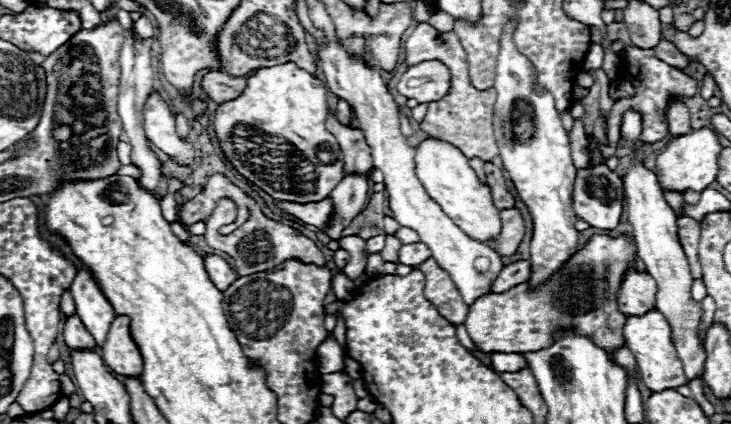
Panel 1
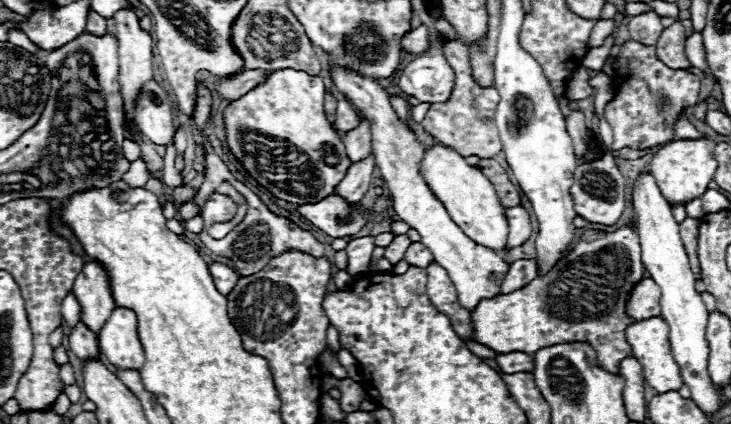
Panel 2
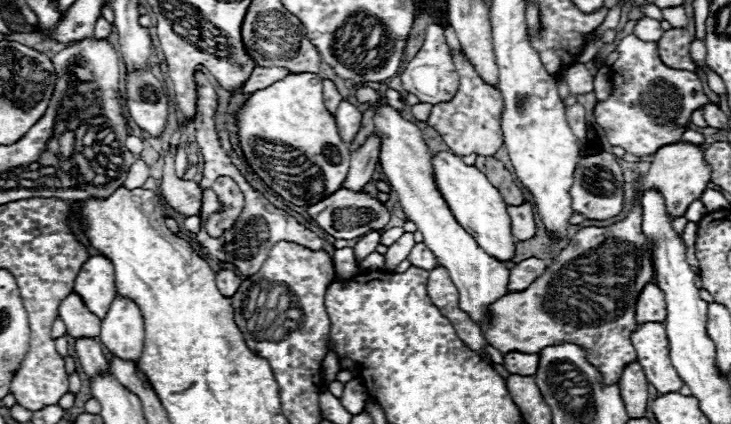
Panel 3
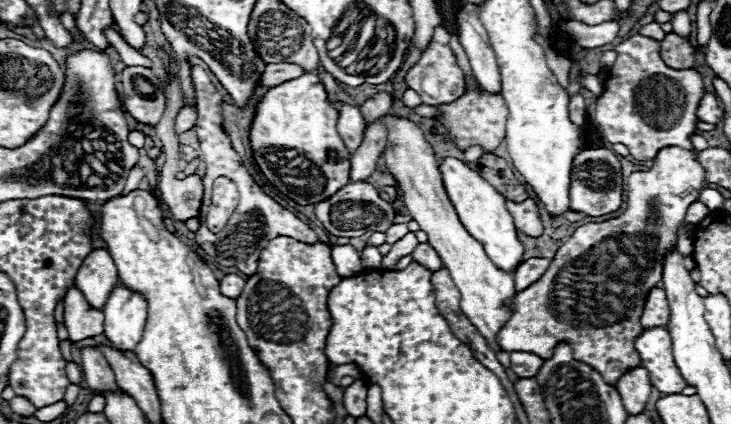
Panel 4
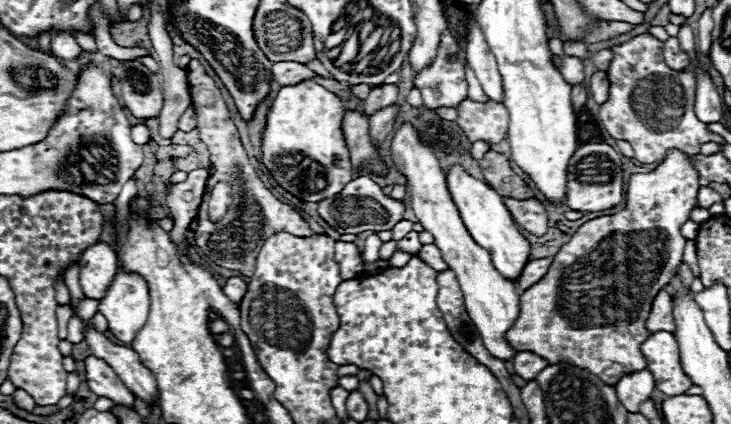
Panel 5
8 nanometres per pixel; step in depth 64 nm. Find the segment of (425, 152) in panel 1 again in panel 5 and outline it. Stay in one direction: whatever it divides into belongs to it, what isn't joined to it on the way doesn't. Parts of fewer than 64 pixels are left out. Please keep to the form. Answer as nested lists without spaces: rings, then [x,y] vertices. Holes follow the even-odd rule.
[[[458,164],[452,166],[446,172],[446,184],[448,184],[448,192],[462,216],[464,226],[468,228],[470,236],[490,252],[494,268],[510,280],[516,280],[524,268],[524,264],[528,262],[528,254],[530,254],[530,244],[528,240],[518,232],[516,222],[512,220],[508,208],[504,206],[504,198],[486,182],[470,176],[464,168],[460,168]]]

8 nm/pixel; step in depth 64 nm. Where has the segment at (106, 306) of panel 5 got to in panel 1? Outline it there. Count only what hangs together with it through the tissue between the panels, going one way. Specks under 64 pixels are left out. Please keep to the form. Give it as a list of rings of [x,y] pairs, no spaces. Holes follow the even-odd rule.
[[[126,316],[114,318],[106,344],[100,350],[100,356],[104,364],[118,376],[134,376],[134,378],[142,376],[142,366],[144,366],[142,354],[138,346],[132,342],[130,320]]]

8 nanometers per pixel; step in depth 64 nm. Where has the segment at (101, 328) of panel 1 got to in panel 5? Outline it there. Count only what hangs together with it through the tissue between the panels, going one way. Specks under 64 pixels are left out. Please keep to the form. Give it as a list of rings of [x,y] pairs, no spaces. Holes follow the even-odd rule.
[[[98,242],[82,254],[80,286],[86,298],[100,302],[116,274],[118,274],[118,258],[112,246]]]

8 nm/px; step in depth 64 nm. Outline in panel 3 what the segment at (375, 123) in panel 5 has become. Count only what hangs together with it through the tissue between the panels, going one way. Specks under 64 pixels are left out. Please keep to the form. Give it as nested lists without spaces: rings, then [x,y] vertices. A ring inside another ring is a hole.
[[[372,134],[358,152],[350,154],[350,170],[342,188],[352,188],[352,192],[364,190],[364,186],[372,180],[374,168],[378,164],[378,152],[380,152],[380,138]]]

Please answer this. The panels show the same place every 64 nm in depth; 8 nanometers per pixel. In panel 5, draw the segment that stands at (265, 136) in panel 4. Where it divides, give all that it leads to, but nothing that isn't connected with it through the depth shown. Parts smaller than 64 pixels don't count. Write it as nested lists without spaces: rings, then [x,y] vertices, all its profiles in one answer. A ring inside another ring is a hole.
[[[314,80],[282,86],[270,104],[262,132],[262,164],[286,192],[302,202],[320,202],[334,196],[354,178],[340,130],[344,112],[342,102]]]

